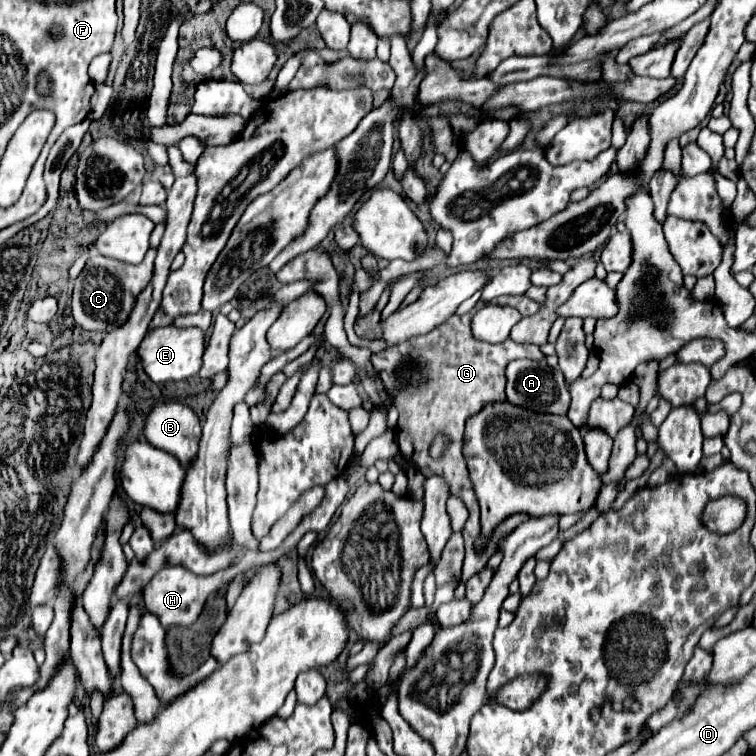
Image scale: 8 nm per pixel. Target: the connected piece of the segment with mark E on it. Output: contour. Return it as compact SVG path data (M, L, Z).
M175 325L157 327L147 331L145 339L137 347L137 355L141 359L141 367L149 381L153 383L167 383L167 381L181 381L187 377L193 377L201 369L201 357L205 351L205 333L197 327L179 329Z

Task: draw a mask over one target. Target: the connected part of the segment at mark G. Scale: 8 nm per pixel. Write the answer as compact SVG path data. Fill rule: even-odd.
M475 309L461 317L451 317L447 323L435 327L435 331L429 331L427 335L415 335L371 357L377 375L381 377L385 389L391 393L393 403L399 409L395 435L399 449L403 451L403 457L411 461L425 477L441 475L449 483L451 495L463 499L469 509L469 519L463 527L463 539L465 539L465 563L461 577L463 583L471 575L479 573L487 565L489 557L495 553L491 551L491 547L483 555L475 555L473 551L473 541L477 539L481 527L479 527L479 505L461 453L465 421L469 415L477 413L485 403L505 399L505 367L509 361L543 359L539 347L533 345L521 345L511 339L499 345L491 345L475 339L471 333L473 313ZM437 435L447 435L449 439L445 459L433 459L429 453L429 447Z

